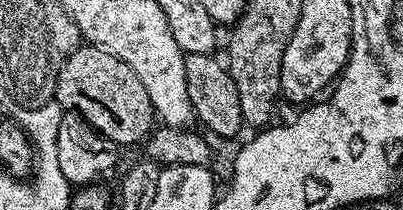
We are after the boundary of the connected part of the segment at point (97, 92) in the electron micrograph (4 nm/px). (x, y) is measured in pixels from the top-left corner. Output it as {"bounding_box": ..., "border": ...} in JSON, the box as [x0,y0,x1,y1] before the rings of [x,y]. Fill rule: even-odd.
{"bounding_box":[54,46,156,146],"border":[[[79,46],[64,62],[64,66],[58,75],[54,94],[57,103],[63,109],[73,109],[99,136],[104,136],[119,146],[134,144],[137,140],[138,143],[145,141],[156,124],[154,107],[148,98],[148,90],[144,90],[144,82],[140,82],[140,78],[136,78],[136,74],[123,60],[108,54],[103,48]]]}

